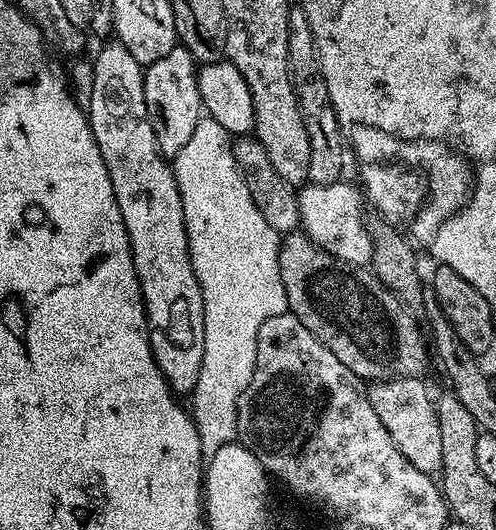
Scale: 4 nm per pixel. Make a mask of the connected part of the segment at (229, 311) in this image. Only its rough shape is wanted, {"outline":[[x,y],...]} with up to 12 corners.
{"outline":[[211,116],[173,157],[205,310],[189,411],[236,443],[280,233]]}

